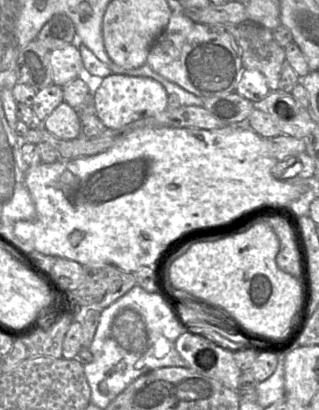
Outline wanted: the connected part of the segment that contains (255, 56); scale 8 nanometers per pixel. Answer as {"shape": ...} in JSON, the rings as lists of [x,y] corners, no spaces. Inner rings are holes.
{"shape":[[[250,21],[242,22],[236,26],[236,40],[241,50],[244,69],[260,71],[265,76],[270,91],[279,89],[281,68],[286,54],[284,47],[275,40],[272,30]]]}

